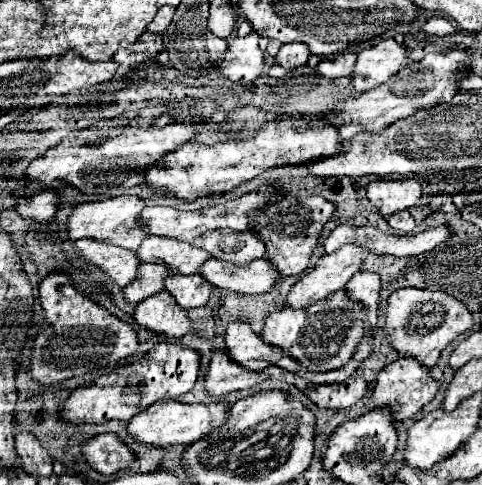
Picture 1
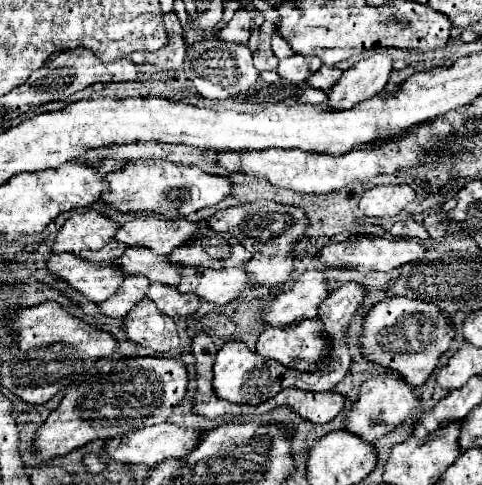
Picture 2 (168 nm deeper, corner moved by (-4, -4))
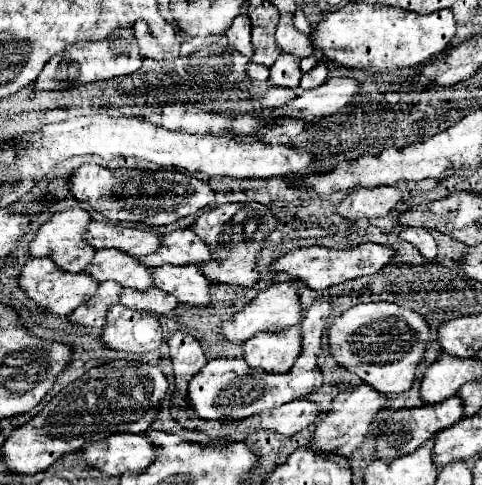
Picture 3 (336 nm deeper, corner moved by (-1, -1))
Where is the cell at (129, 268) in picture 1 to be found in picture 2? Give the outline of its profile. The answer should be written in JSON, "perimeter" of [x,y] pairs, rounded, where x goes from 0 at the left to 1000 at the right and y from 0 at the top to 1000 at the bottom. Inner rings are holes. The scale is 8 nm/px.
{"perimeter":[[[114,522],[102,534],[98,555],[118,571],[143,579],[176,612],[197,625],[214,625],[243,604],[243,592],[259,579],[259,567],[226,542],[185,542],[185,534],[160,534],[160,526]]]}

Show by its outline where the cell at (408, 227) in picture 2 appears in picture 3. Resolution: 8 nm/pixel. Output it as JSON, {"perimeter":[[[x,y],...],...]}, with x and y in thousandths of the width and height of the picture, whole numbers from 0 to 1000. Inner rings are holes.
{"perimeter":[[[834,470],[830,482],[826,482],[834,495],[851,499],[855,507],[867,511],[867,520],[888,536],[888,540],[900,540],[905,532],[905,499],[896,491],[896,482],[888,474],[876,474],[876,470]]]}

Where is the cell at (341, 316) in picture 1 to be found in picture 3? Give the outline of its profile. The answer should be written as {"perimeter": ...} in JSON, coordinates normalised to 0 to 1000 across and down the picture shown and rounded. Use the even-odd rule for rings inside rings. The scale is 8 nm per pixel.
{"perimeter":[[[606,672],[585,685],[535,685],[506,705],[506,742],[523,759],[552,763],[560,771],[589,771],[606,759],[622,730],[627,697],[622,676]]]}

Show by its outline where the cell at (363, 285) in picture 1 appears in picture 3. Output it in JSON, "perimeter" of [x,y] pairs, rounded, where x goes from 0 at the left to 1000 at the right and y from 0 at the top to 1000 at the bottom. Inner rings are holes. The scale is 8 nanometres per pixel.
{"perimeter":[[[680,619],[651,623],[622,668],[627,685],[627,726],[610,746],[610,759],[593,771],[556,771],[535,759],[519,759],[502,738],[448,738],[436,742],[390,792],[390,833],[407,845],[419,866],[494,870],[515,858],[539,854],[548,845],[577,841],[602,825],[631,821],[635,812],[668,796],[668,763],[656,751],[664,730],[664,697],[680,668],[680,647],[689,627]]]}

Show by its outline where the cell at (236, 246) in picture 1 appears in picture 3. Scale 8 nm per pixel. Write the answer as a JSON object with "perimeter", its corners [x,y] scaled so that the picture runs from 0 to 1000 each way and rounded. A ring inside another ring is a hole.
{"perimeter":[[[398,470],[365,474],[336,491],[332,511],[307,528],[307,548],[378,548],[378,544],[411,544],[440,536],[440,520],[432,507],[402,482]]]}

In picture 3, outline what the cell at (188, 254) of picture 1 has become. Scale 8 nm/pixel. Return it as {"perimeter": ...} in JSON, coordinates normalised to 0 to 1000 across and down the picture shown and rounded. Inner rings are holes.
{"perimeter":[[[237,511],[203,515],[174,561],[195,569],[195,577],[203,581],[237,577],[253,594],[278,594],[290,602],[303,602],[315,590],[315,557],[295,548],[286,532],[245,520]]]}

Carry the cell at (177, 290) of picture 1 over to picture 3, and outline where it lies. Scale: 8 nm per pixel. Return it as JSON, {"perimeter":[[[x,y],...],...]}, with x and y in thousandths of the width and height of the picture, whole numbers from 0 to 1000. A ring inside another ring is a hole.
{"perimeter":[[[324,590],[307,594],[303,602],[286,602],[274,594],[257,594],[253,614],[249,614],[253,631],[274,635],[274,639],[290,639],[290,643],[311,643],[311,647],[344,647],[357,635],[365,635],[365,619],[361,610],[340,606],[336,598],[328,598]]]}

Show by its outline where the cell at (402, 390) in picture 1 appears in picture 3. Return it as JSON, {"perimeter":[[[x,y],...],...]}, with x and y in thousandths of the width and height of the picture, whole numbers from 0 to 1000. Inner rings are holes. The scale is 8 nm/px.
{"perimeter":[[[763,792],[734,796],[718,808],[705,808],[689,833],[664,854],[656,882],[643,899],[643,924],[660,936],[705,936],[705,940],[726,940],[759,903],[759,887],[772,874],[776,858],[793,845],[797,833],[797,812],[772,804]]]}

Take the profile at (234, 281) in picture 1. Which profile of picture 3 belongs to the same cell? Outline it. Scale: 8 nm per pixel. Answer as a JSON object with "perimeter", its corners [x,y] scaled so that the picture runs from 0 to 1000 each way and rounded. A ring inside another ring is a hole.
{"perimeter":[[[407,544],[390,548],[328,548],[320,553],[320,590],[361,610],[373,627],[423,631],[436,619],[436,577]]]}

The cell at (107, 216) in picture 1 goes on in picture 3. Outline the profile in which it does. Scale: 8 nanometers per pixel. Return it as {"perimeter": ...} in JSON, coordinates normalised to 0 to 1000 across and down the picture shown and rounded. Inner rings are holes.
{"perimeter":[[[154,425],[154,429],[141,429],[133,437],[116,437],[95,462],[87,462],[79,474],[75,474],[75,487],[71,495],[62,499],[58,507],[58,524],[71,528],[71,532],[87,532],[87,528],[100,528],[112,536],[112,544],[120,544],[120,553],[129,553],[133,561],[170,561],[174,548],[191,536],[195,520],[178,499],[174,499],[174,478],[178,478],[178,466],[187,458],[187,445],[178,433]]]}

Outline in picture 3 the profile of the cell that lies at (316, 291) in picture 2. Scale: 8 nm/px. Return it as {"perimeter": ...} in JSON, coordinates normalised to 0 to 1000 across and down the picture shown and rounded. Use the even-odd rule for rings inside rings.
{"perimeter":[[[568,581],[560,586],[552,598],[535,602],[527,619],[519,619],[481,660],[465,664],[456,676],[456,689],[465,693],[465,701],[481,705],[481,709],[506,709],[510,701],[519,701],[531,685],[581,685],[593,680],[610,668],[618,668],[627,660],[627,631],[622,619],[614,610],[614,594],[622,590],[622,581]]]}

